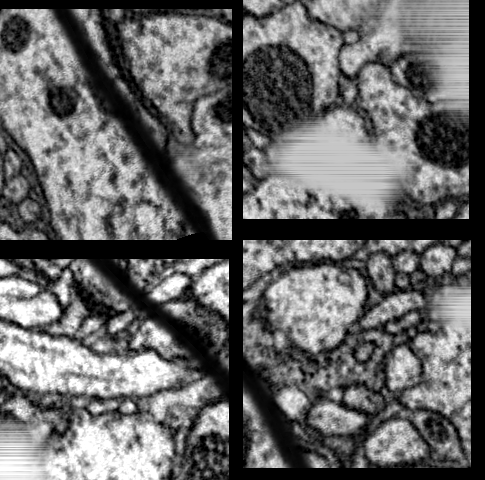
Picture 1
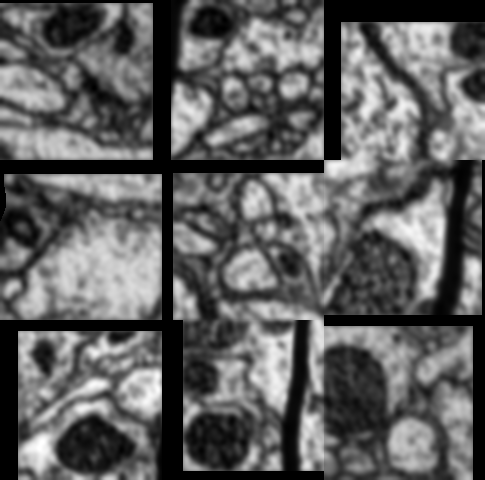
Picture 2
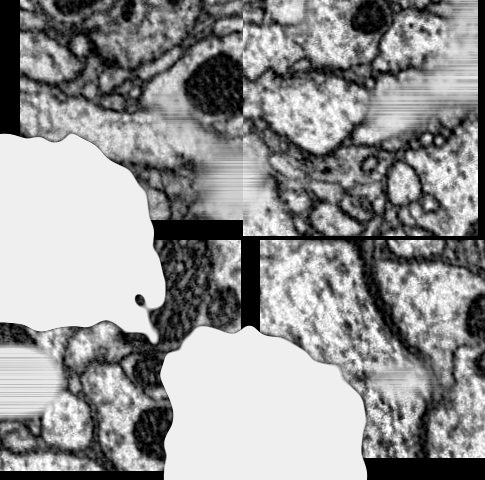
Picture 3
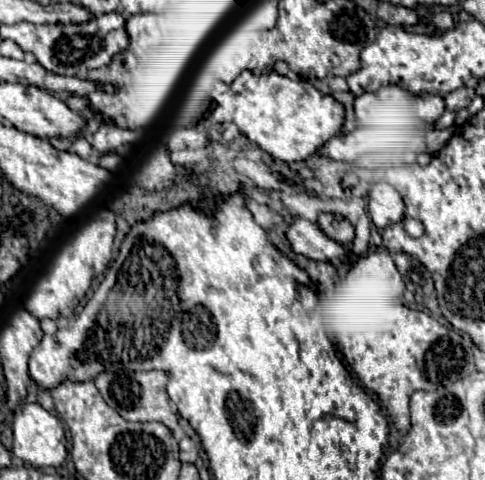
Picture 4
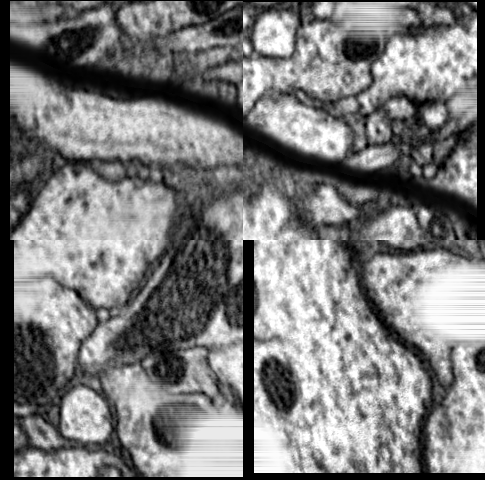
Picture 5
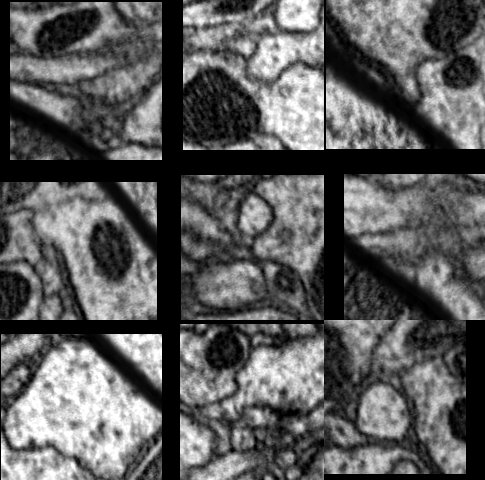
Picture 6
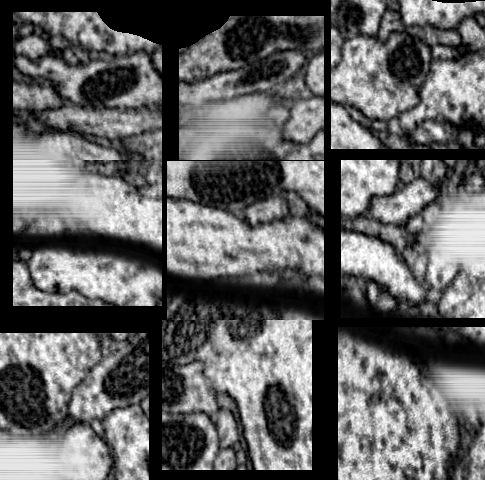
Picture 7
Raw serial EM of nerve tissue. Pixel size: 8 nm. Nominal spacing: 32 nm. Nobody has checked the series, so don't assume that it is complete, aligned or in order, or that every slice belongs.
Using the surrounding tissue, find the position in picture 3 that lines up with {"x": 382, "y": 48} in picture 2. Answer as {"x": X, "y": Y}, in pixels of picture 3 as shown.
{"x": 397, "y": 324}

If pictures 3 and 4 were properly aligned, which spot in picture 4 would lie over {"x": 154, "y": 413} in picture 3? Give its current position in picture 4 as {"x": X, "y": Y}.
{"x": 130, "y": 435}

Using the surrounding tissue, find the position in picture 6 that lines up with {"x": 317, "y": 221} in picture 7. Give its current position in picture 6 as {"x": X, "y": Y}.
{"x": 462, "y": 181}

